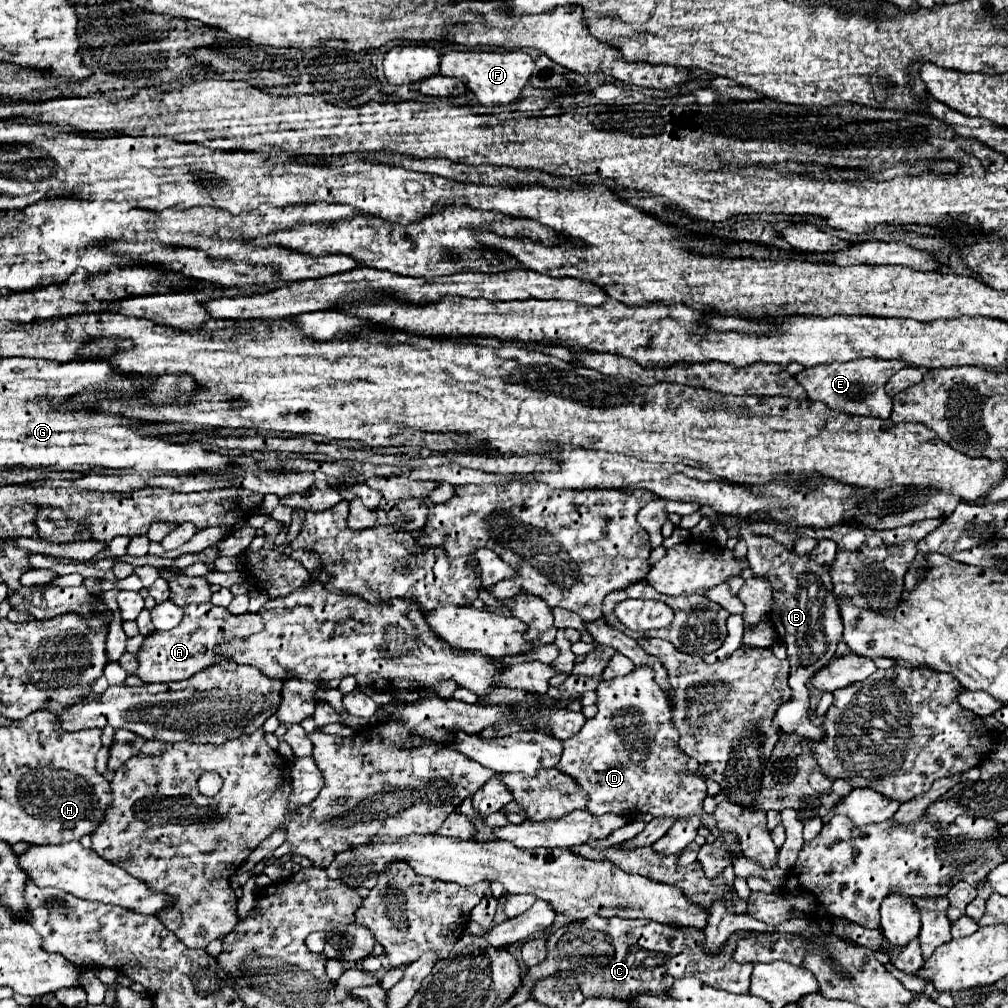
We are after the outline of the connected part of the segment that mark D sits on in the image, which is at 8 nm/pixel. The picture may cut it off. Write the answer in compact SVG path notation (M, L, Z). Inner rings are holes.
M646 665L644 667L634 667L634 671L628 673L628 675L624 675L624 677L616 677L616 679L610 679L610 681L600 681L596 693L598 693L598 703L596 703L598 705L598 713L592 719L586 721L586 725L580 729L580 733L576 733L574 737L570 737L570 739L564 741L564 751L562 751L562 757L560 757L558 765L556 765L556 769L560 769L562 773L574 777L574 781L578 781L578 785L582 785L582 789L586 789L586 793L590 795L586 809L590 813L594 813L594 815L618 813L622 817L632 817L636 813L650 813L650 815L656 815L656 817L674 817L674 819L684 819L688 815L702 813L702 826L707 827L710 829L711 834L719 837L720 831L717 831L715 818L712 815L704 815L704 811L702 811L702 799L706 797L706 783L688 773L688 767L686 767L688 755L682 753L682 749L678 747L678 739L680 737L678 737L678 731L674 729L674 725L670 723L670 709L672 707L670 707L670 701L668 701L666 693L654 681L654 671L652 669L646 669Z

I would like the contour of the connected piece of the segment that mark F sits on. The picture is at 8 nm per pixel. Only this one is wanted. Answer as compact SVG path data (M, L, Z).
M448 51L442 55L440 73L460 79L478 99L480 105L508 105L518 99L522 87L534 71L534 61L522 51Z

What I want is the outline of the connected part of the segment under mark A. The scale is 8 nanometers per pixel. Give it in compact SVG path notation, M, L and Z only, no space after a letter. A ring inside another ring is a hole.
M212 603L188 605L184 607L184 619L170 631L154 631L146 637L144 647L136 653L138 657L138 677L148 683L164 683L164 681L182 681L192 677L194 673L210 667L216 659L216 645L232 639L232 637L248 637L264 629L262 617L258 613L232 615L224 607L216 607Z

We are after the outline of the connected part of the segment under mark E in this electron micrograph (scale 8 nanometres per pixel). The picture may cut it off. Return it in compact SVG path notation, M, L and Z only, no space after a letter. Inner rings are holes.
M858 359L848 363L826 363L804 369L796 375L798 383L808 391L808 399L824 401L832 409L840 409L852 415L872 415L880 419L888 419L892 413L892 399L886 395L884 385L890 375L898 369L916 367L906 365L906 361L882 361L882 359Z

